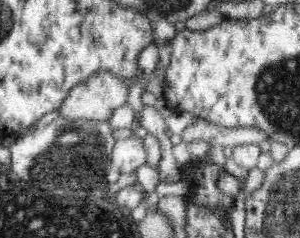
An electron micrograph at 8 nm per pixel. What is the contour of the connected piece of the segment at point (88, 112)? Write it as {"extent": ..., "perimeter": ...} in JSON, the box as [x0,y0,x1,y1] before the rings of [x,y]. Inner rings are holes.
{"extent":[58,72,129,121],"perimeter":[[[96,72],[69,91],[58,109],[60,117],[71,121],[109,121],[112,113],[127,103],[129,87],[129,83],[113,73]]]}

